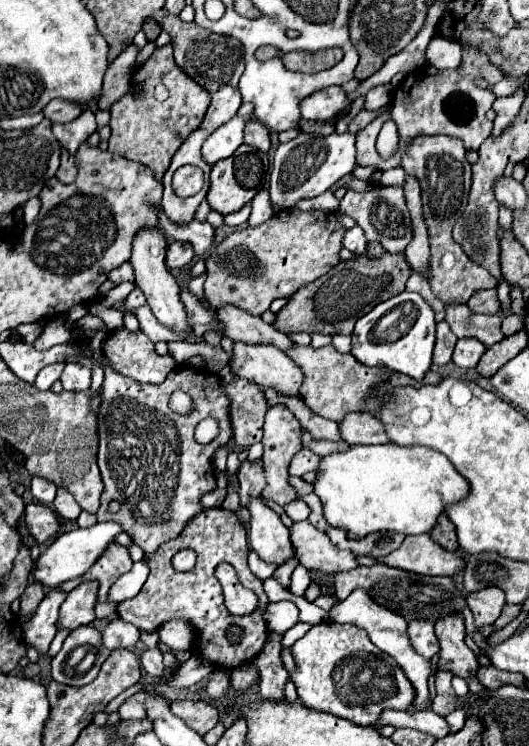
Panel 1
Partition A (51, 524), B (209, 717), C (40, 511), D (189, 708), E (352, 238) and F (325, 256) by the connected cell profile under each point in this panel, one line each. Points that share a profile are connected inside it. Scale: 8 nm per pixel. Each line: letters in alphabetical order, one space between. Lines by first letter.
A C
B D
E
F

